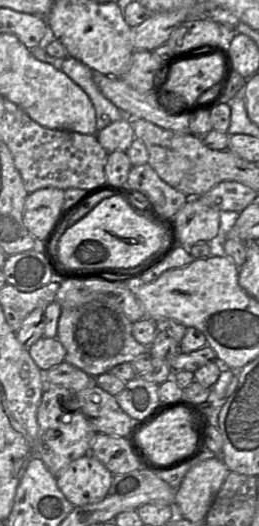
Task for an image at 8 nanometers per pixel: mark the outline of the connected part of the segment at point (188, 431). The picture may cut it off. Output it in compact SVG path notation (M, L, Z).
M179 407L137 429L134 439L144 458L165 464L190 453L196 434L190 413Z

